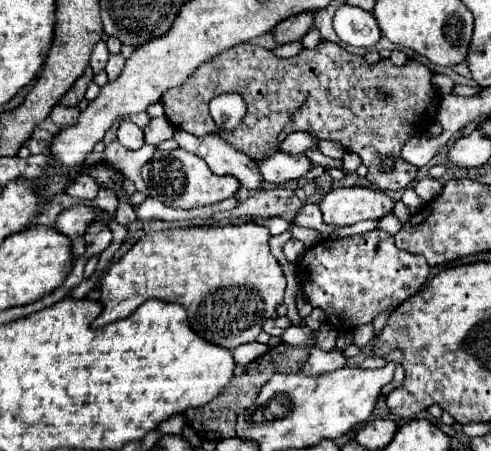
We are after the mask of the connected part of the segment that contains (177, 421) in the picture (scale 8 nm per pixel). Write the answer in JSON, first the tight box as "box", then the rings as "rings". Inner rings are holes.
{"box":[157,414,185,434],"rings":[[[177,414],[177,416],[171,416],[169,420],[165,420],[158,427],[157,431],[163,434],[179,434],[185,426],[185,416],[183,414]]]}

